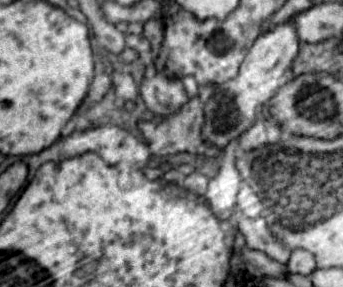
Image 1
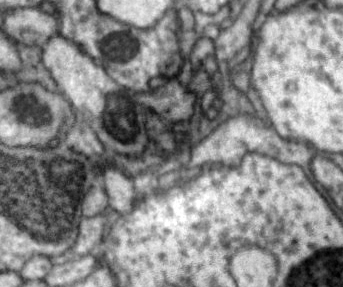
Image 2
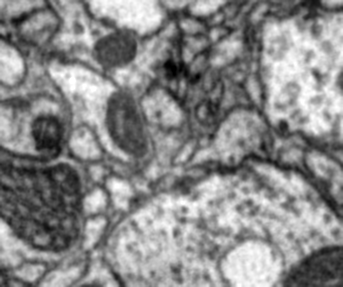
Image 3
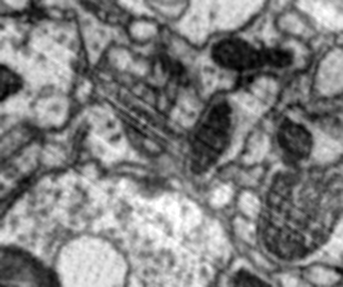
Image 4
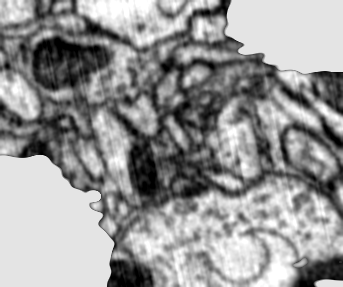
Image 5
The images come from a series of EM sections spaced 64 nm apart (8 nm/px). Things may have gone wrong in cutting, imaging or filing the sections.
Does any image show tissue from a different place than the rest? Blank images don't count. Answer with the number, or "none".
none

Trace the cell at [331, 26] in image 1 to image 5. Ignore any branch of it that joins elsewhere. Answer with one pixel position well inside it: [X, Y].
[73, 23]

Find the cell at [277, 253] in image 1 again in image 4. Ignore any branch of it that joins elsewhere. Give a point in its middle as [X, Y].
[245, 229]

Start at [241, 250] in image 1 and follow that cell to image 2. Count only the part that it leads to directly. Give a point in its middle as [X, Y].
[61, 276]

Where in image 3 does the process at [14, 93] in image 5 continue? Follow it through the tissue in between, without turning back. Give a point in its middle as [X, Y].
[4, 59]

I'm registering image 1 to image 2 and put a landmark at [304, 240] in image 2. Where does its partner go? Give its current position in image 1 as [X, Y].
[38, 240]

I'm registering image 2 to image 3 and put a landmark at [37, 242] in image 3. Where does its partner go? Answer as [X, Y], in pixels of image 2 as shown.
[37, 242]

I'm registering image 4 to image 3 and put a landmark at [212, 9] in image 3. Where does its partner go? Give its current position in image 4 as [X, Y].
[130, 9]

